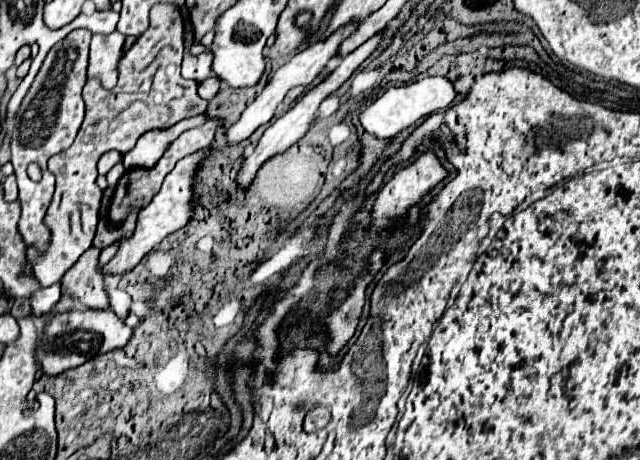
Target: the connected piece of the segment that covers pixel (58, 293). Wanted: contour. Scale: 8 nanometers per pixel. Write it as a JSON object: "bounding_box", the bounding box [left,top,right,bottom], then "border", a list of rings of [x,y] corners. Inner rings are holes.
{"bounding_box":[30,281,62,315],"border":[[[62,281],[46,287],[46,289],[40,289],[36,291],[36,295],[30,297],[30,305],[34,309],[34,315],[42,315],[42,313],[48,313],[56,303],[58,299],[62,297]]]}

